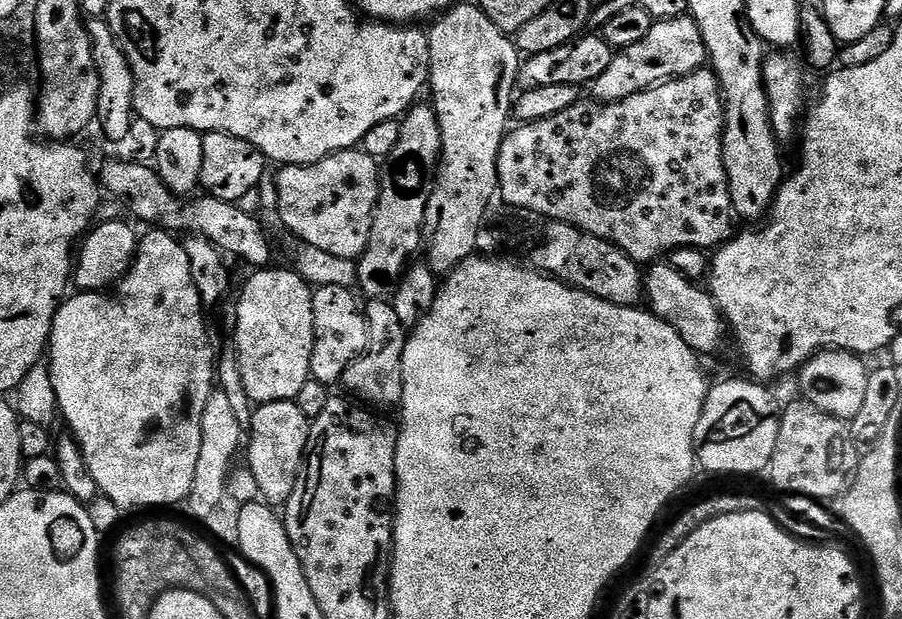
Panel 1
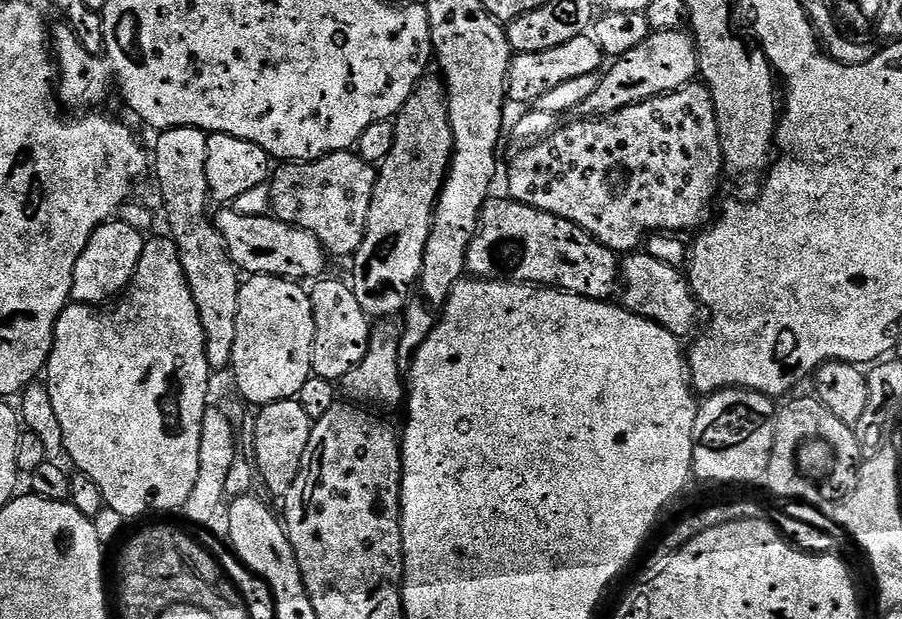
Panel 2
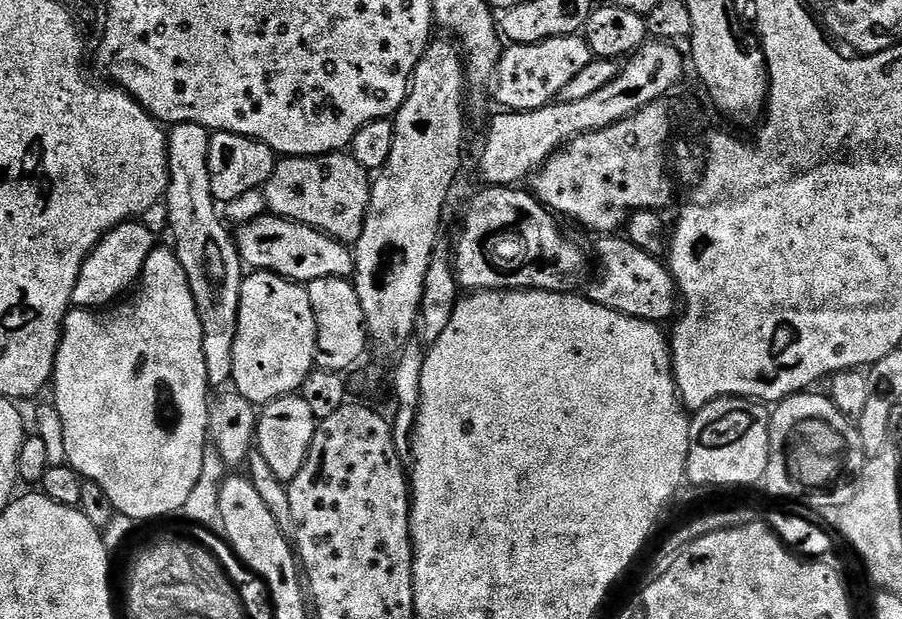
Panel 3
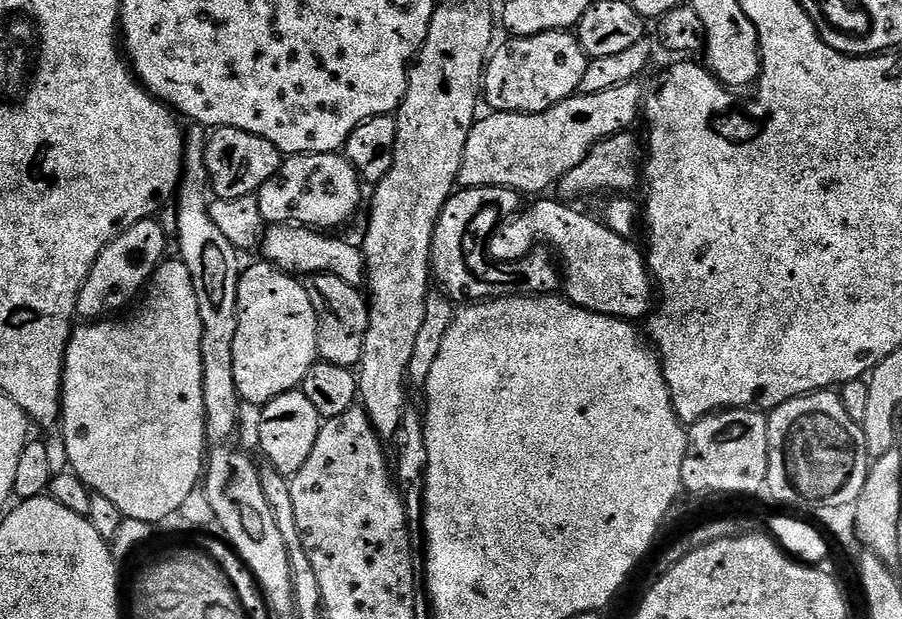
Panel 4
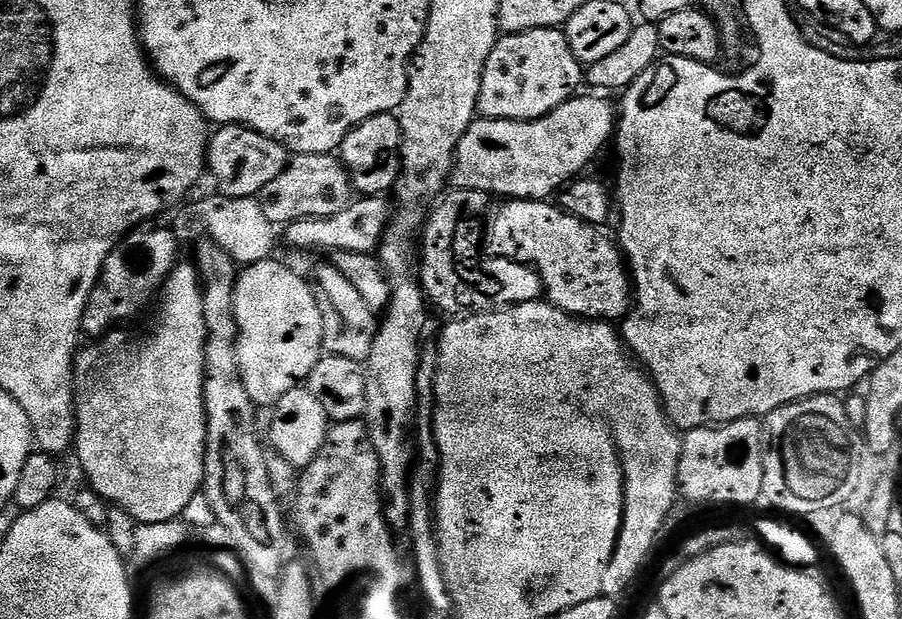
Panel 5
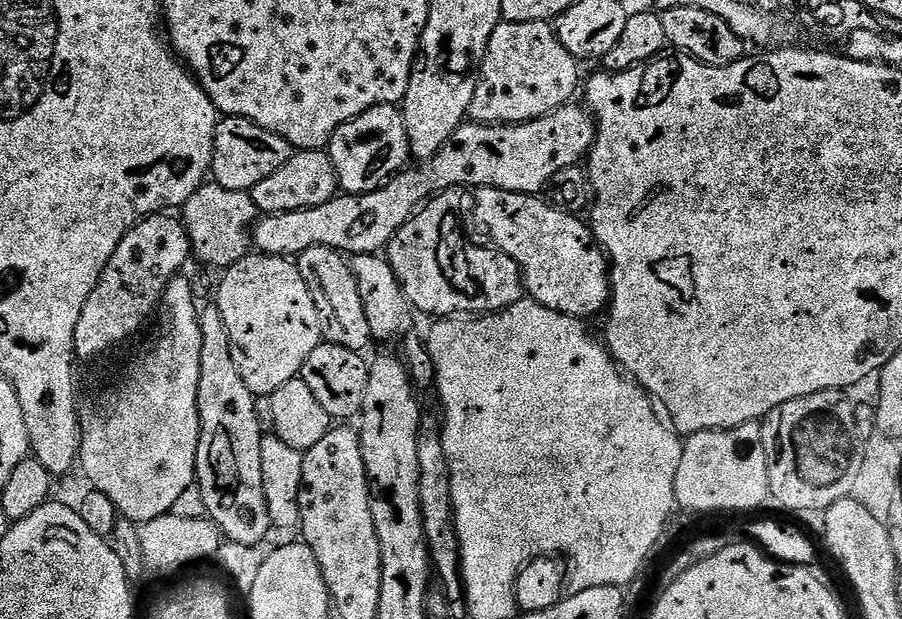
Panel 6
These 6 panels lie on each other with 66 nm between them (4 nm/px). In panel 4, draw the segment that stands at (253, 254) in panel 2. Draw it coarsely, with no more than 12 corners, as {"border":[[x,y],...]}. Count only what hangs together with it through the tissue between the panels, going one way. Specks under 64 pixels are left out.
{"border":[[273,224],[263,259],[289,275],[367,279],[363,249],[307,226]]}

